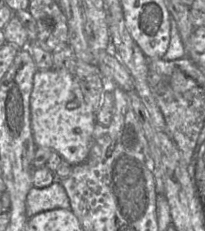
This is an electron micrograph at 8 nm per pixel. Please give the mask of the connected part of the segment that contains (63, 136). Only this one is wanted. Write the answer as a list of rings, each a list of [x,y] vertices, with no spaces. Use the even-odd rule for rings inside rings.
[[[52,67],[37,70],[30,97],[31,129],[37,147],[57,152],[72,166],[83,163],[89,156],[96,126],[95,112],[85,101],[78,80],[72,72]]]

